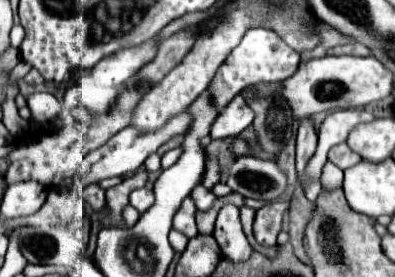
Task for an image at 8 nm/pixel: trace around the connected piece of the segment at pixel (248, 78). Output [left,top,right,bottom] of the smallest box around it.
[209,28,299,114]

